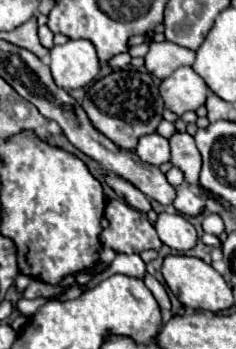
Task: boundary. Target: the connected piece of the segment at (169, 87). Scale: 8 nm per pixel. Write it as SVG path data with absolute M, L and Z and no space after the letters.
M182 66L172 76L162 80L160 96L168 110L182 116L184 112L196 110L206 102L208 86L192 68Z

